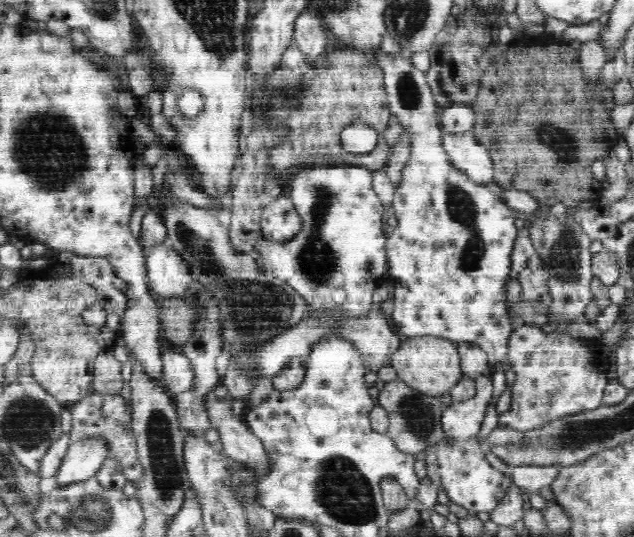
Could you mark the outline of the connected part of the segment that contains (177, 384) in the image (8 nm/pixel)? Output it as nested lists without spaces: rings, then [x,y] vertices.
[[[162,341],[162,380],[171,396],[185,392],[192,384],[192,365],[184,353]]]

